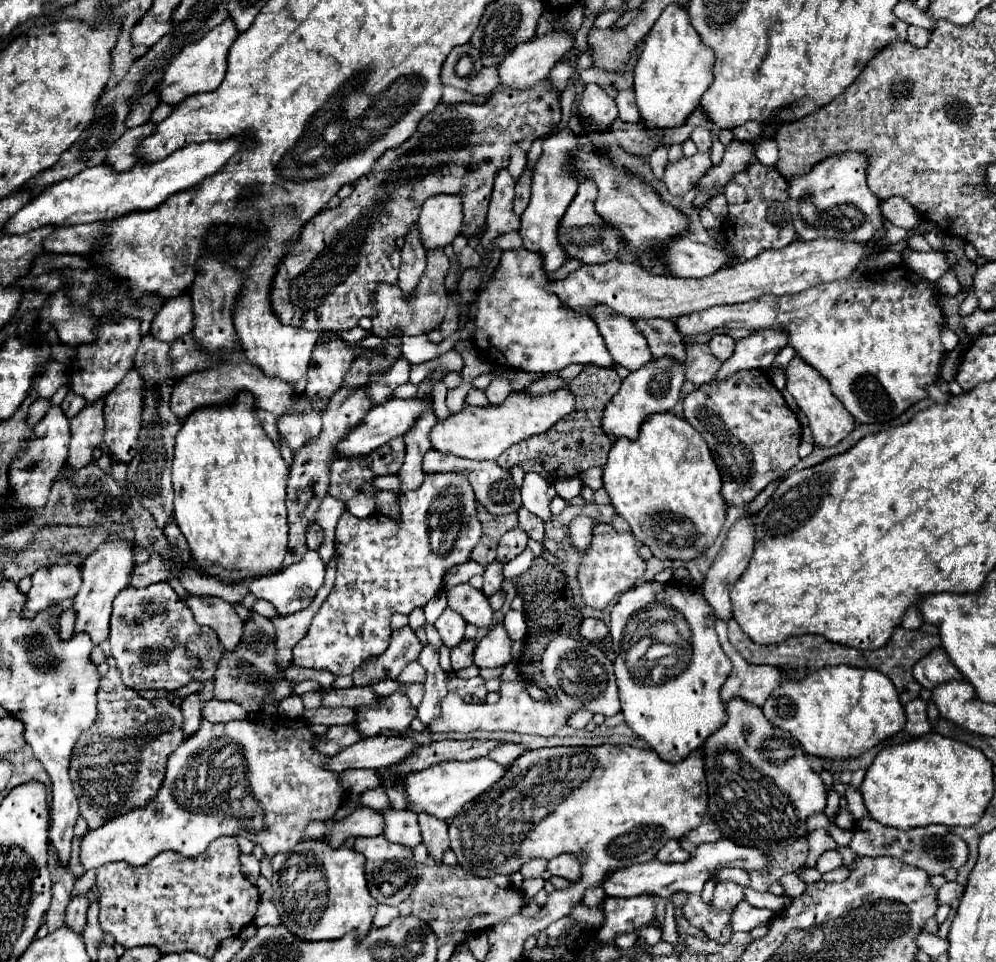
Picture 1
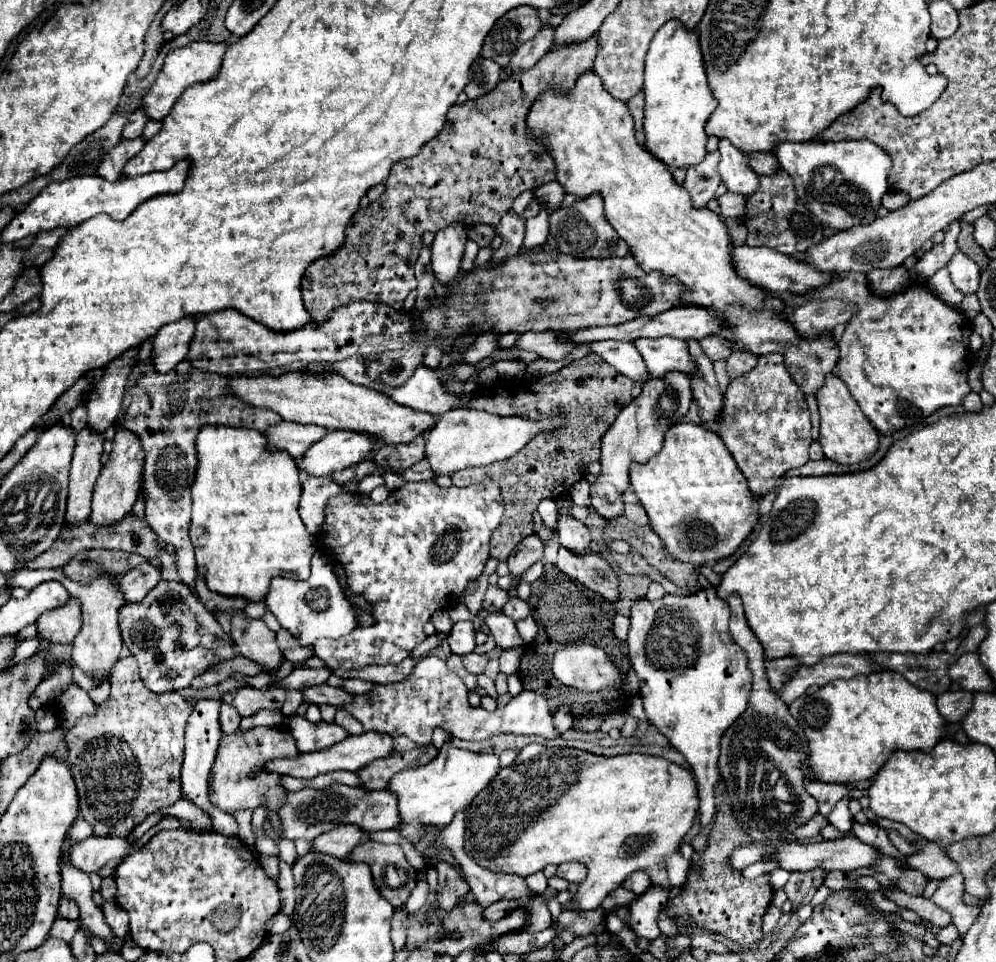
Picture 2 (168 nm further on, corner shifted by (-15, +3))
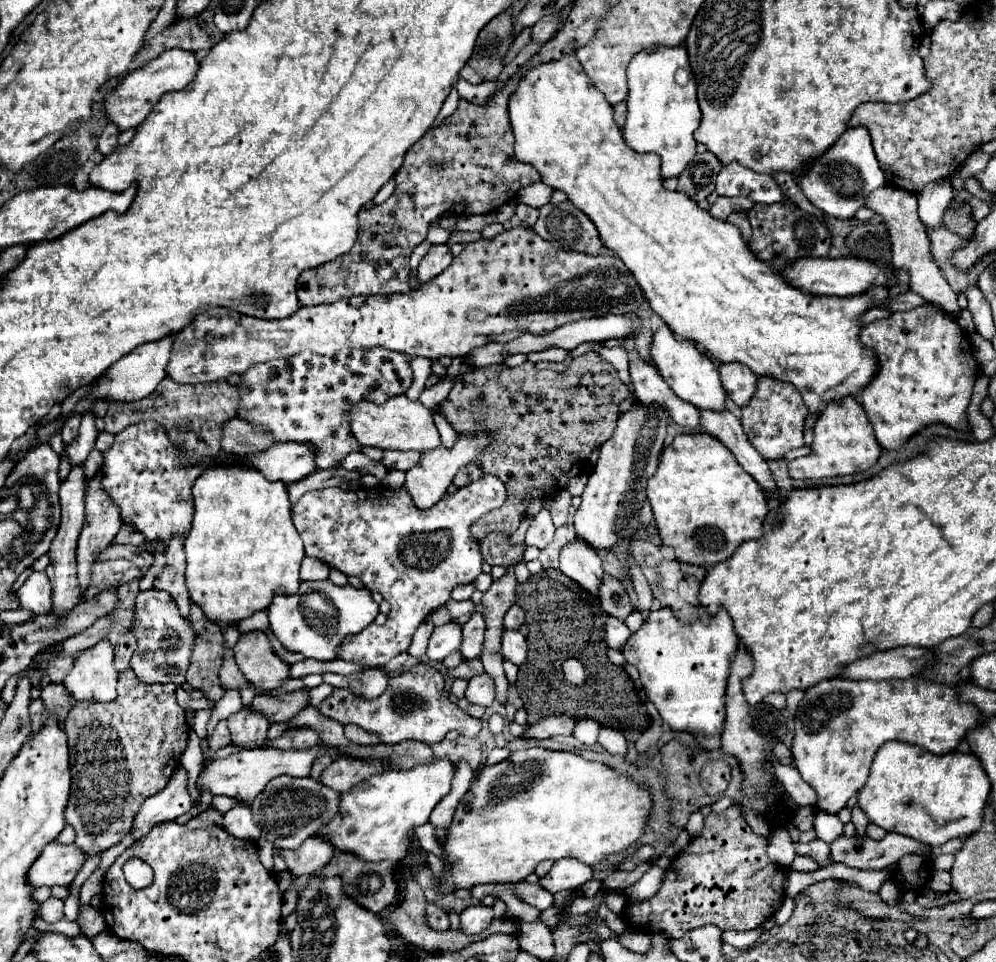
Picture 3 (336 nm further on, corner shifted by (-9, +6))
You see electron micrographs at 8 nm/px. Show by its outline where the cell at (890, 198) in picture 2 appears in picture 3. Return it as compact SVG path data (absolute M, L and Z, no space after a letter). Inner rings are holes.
M882 186L874 192L870 192L870 196L866 198L866 208L870 208L872 212L876 212L882 222L886 222L886 226L890 228L890 240L892 240L892 266L894 268L904 268L910 274L910 290L922 294L928 302L932 302L934 306L942 308L948 314L958 314L958 302L956 302L956 294L952 292L950 284L944 280L942 270L936 266L936 262L932 260L930 254L930 240L922 222L918 216L918 202L916 202L916 194L906 192L902 188L896 186Z

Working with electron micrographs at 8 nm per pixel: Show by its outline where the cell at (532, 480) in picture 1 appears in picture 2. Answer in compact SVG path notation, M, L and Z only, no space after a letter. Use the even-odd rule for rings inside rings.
M556 497L554 501L556 501L556 509L558 509L556 533L560 539L560 545L574 553L582 553L590 543L590 533L588 533L586 525L572 517L568 497Z

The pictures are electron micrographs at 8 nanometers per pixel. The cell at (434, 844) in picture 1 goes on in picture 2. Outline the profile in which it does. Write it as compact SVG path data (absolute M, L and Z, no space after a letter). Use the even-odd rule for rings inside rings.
M436 861L436 869L440 875L438 903L440 903L440 907L444 907L448 911L458 903L460 897L464 897L470 891L470 887L454 865L450 865L446 861Z

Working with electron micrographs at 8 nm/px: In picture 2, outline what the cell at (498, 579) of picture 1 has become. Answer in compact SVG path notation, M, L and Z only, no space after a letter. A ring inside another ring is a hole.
M490 585L484 597L484 611L500 611L508 601L508 591Z

